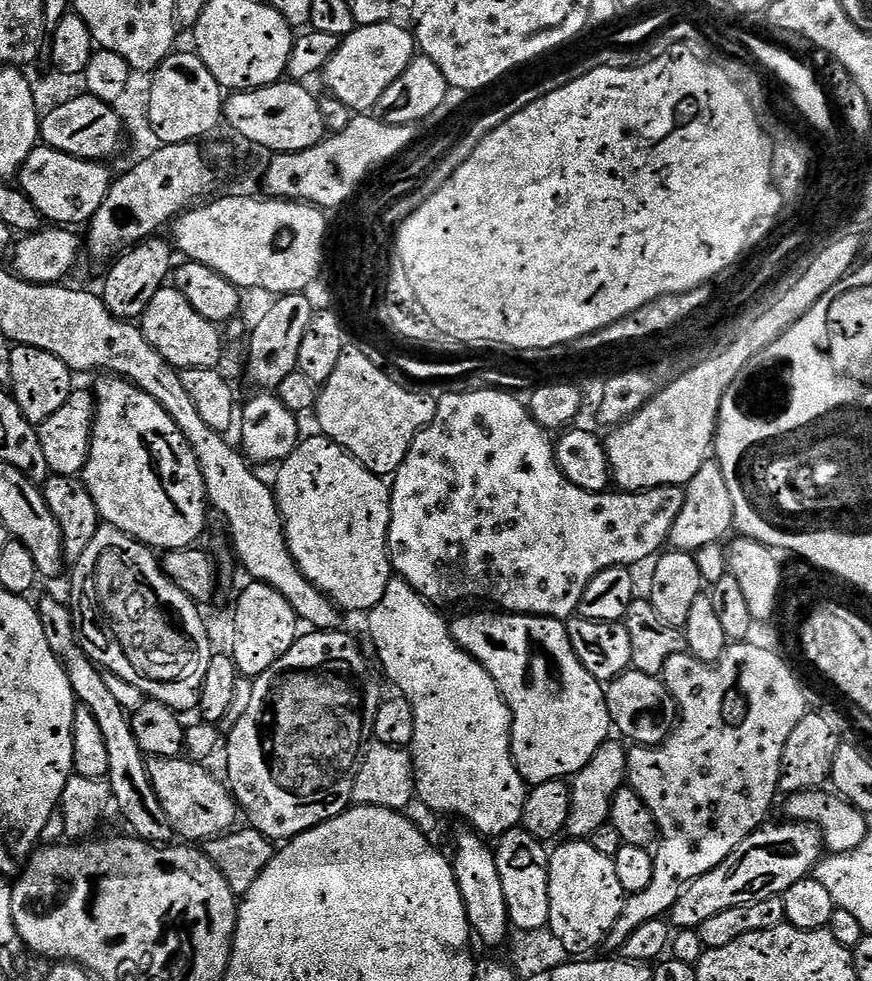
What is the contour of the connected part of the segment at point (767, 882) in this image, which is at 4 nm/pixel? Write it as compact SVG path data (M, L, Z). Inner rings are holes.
M783 822L765 823L751 832L742 843L714 870L702 874L674 902L670 913L673 929L699 929L706 918L730 910L730 906L742 906L746 902L758 902L771 896L783 896L794 882L809 879L817 862L822 859L820 833L810 824Z

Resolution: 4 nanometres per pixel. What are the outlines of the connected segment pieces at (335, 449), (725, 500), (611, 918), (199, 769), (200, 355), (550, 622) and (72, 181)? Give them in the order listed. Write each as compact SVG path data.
M323 434L315 435L309 440L308 437L301 439L292 453L283 459L279 465L280 473L274 479L288 549L302 574L328 595L337 608L345 613L367 614L382 602L382 594L386 594L386 586L394 578L392 559L388 556L392 494L381 477L359 464L342 446Z
M709 458L684 488L682 510L678 518L674 518L668 544L675 551L695 554L703 547L721 543L725 539L723 536L733 531L735 523L734 501L730 499L730 490L726 487L726 474L722 474L719 460Z
M569 839L567 843L557 843L548 857L550 918L547 927L566 946L569 957L584 958L603 945L622 914L626 894L622 882L618 882L612 857L598 854L587 839Z
M157 756L148 760L148 773L150 774L150 782L154 786L154 794L158 794L158 802L162 802L162 810L166 810L166 818L170 818L170 826L173 833L177 837L181 836L181 841L184 842L207 842L213 840L216 836L222 836L226 832L233 831L237 827L236 824L236 812L238 816L238 805L235 796L232 795L227 783L223 779L220 780L211 772L210 767L205 766L203 763L196 763L187 758L181 758L180 756Z
M165 286L154 294L154 302L142 317L142 327L146 342L170 362L177 370L185 368L220 368L220 359L224 356L224 340L220 337L221 329L215 324L206 322L190 302L174 286Z
M503 610L484 611L488 612L468 612L456 621L453 619L452 637L494 678L512 711L512 757L518 774L529 786L575 776L594 758L594 750L610 739L614 728L604 697L605 685L578 662L565 621L550 616L509 614Z
M37 146L26 158L18 177L20 191L34 202L45 221L56 226L87 225L92 215L102 206L114 179L107 163L99 160L74 158L47 146Z

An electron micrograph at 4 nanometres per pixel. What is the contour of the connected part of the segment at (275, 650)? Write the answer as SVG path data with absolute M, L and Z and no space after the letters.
M248 582L236 600L236 613L232 616L230 655L236 661L237 673L244 678L255 678L270 670L298 639L296 624L298 618L290 602L286 602L278 590L259 582Z

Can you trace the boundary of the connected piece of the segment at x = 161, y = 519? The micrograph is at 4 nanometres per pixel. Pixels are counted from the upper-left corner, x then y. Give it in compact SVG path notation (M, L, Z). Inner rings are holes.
M104 374L99 379L96 388L94 387L96 420L92 424L92 445L82 479L84 485L90 490L90 498L94 498L94 506L98 506L101 521L109 528L116 528L119 532L125 532L127 536L133 536L135 540L139 540L140 543L148 545L153 550L193 547L199 541L196 539L203 534L204 527L208 524L208 512L210 513L206 486L202 482L202 470L198 458L194 458L194 450L190 450L182 430L178 430L178 426L174 426L174 418L170 418L170 414L166 414L166 410L162 410L162 406L158 406L158 402L154 402L154 398L150 398L150 394L146 394L136 385L131 384L128 380L123 380L120 376Z

